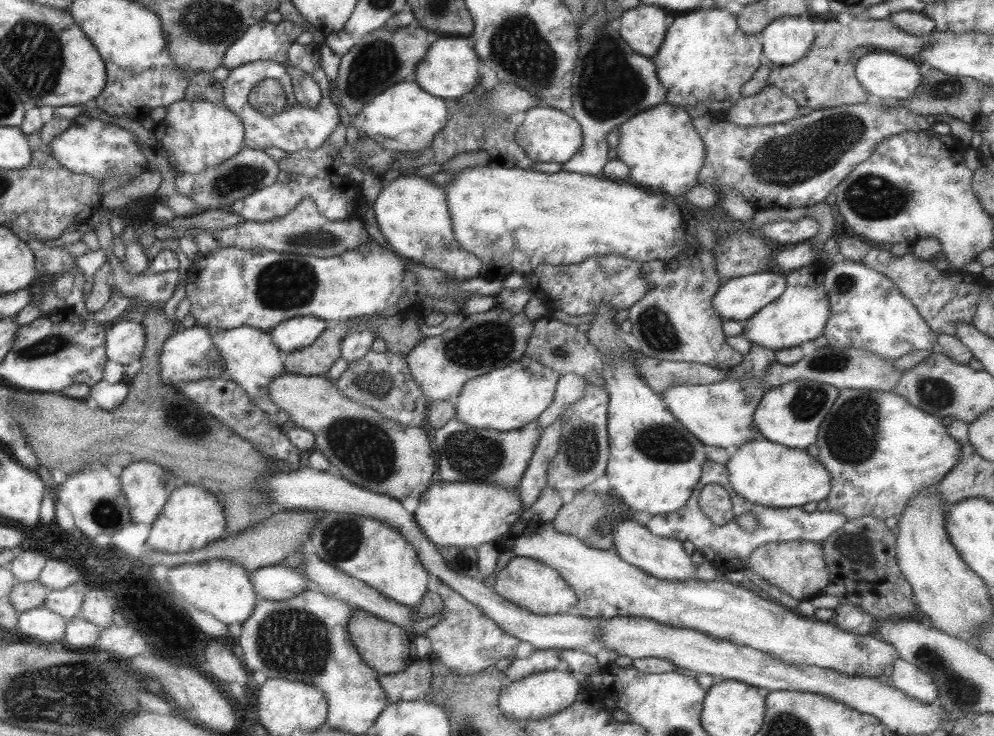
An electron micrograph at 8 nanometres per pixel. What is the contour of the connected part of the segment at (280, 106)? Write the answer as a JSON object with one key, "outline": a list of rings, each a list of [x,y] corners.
{"outline":[[[275,79],[257,82],[250,91],[248,100],[254,110],[266,116],[282,112],[287,105],[285,92]]]}

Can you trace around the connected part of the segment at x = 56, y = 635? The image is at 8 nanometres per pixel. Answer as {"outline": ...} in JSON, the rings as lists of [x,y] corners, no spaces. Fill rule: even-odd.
{"outline":[[[39,606],[26,612],[18,613],[14,630],[16,638],[34,640],[39,644],[61,642],[65,633],[66,620],[60,614],[52,612],[45,606]]]}

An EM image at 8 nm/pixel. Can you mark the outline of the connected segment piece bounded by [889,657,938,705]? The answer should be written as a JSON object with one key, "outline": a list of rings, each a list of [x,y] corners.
{"outline":[[[900,657],[893,662],[893,666],[894,672],[889,678],[892,679],[894,688],[924,705],[933,704],[938,700],[938,687],[934,684],[932,676]]]}

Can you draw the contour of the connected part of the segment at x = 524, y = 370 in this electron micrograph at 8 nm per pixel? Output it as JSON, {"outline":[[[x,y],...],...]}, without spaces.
{"outline":[[[526,356],[488,374],[471,378],[460,391],[455,404],[455,417],[466,426],[476,429],[508,432],[523,428],[534,420],[553,401],[559,375]]]}

